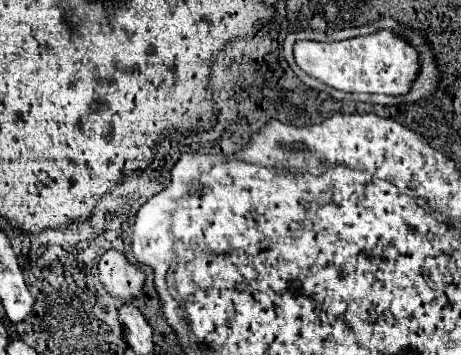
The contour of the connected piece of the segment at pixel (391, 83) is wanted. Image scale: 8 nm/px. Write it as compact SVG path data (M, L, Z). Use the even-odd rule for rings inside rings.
M378 31L374 35L336 43L298 41L294 45L294 59L304 73L344 93L404 95L406 91L410 91L410 85L418 73L416 51L392 31Z

